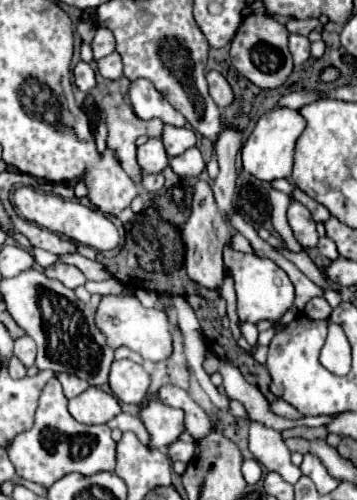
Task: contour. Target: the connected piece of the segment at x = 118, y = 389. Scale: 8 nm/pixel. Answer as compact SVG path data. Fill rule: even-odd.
M131 359L113 361L109 373L109 387L119 401L141 405L147 397L149 373Z

